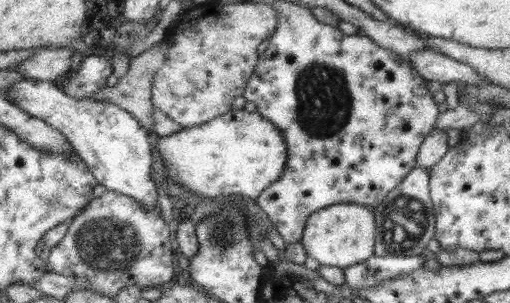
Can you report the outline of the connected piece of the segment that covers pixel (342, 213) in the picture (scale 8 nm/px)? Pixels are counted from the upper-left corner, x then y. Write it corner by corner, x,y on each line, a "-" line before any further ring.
357,203
332,204
308,217
301,242
305,252
320,266
343,268
362,263
373,254
374,236
373,213
366,206

